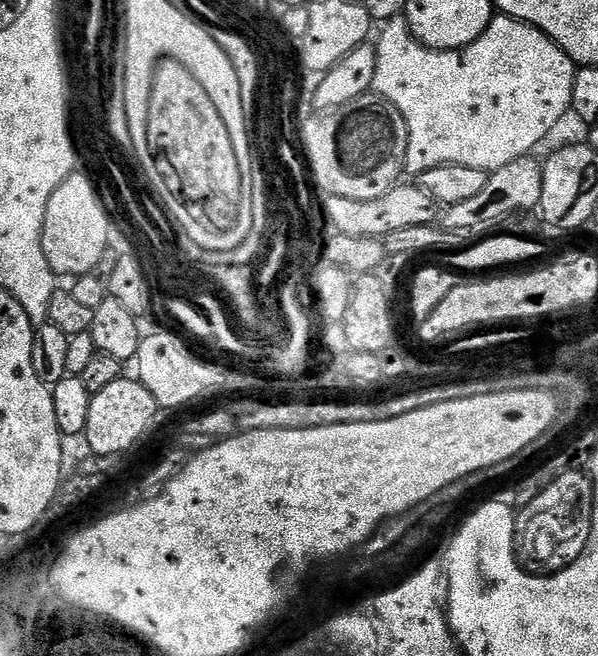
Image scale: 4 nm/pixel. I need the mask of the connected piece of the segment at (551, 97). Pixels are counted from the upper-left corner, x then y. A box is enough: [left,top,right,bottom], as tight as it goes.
[372,14,578,177]

